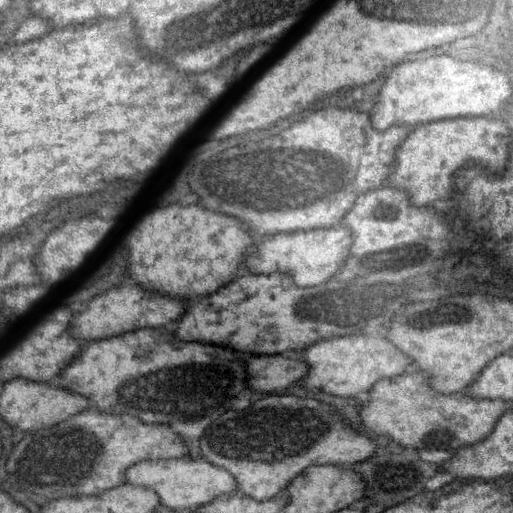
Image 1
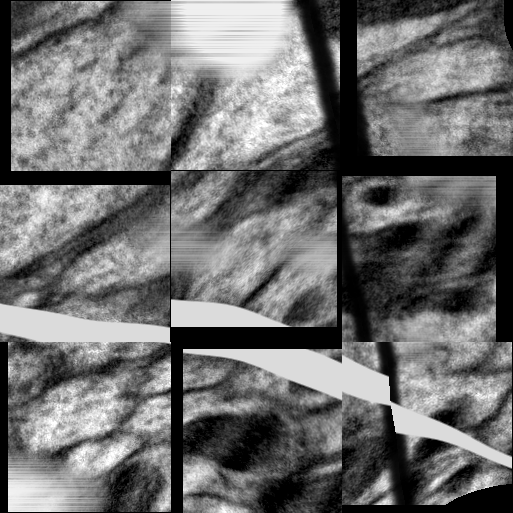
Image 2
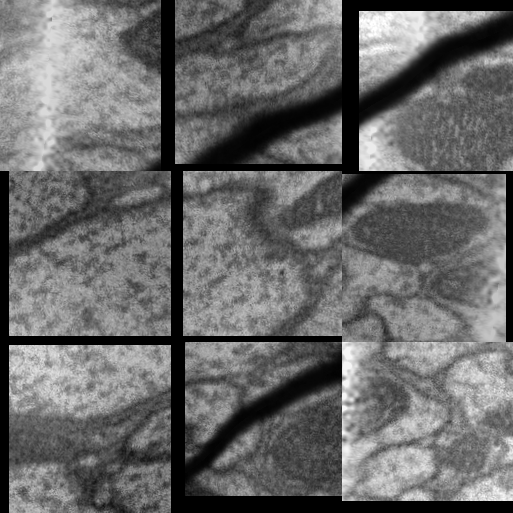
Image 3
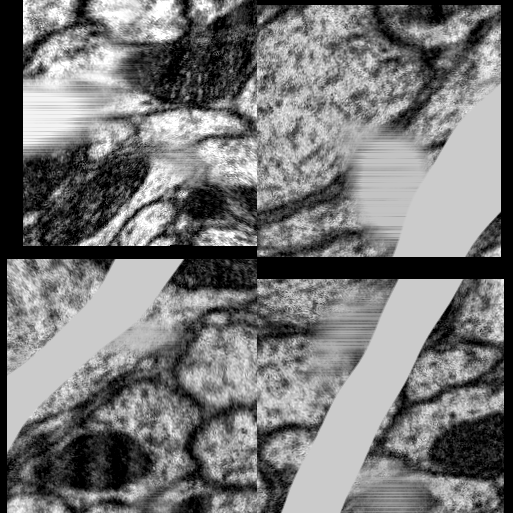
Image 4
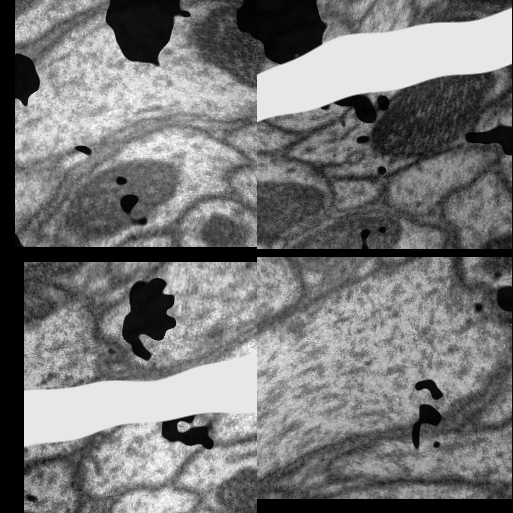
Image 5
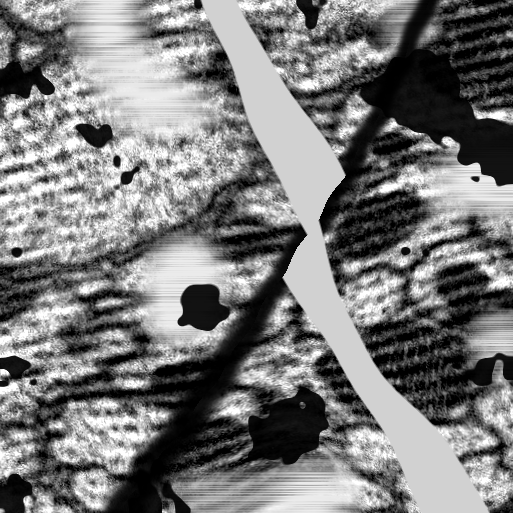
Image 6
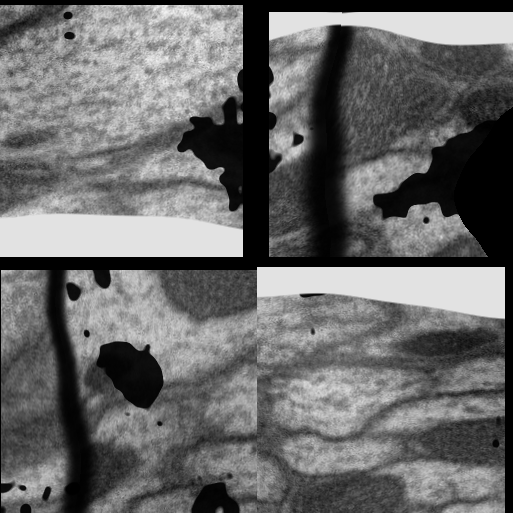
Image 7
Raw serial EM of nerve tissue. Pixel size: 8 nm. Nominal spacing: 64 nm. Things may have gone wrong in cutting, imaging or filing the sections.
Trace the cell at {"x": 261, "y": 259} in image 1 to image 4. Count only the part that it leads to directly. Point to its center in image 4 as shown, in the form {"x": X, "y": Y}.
{"x": 145, "y": 14}

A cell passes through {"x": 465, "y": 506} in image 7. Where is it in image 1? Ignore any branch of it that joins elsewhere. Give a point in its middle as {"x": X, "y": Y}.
{"x": 183, "y": 484}

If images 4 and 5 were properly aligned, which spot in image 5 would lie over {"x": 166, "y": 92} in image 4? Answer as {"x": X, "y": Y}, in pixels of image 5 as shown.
{"x": 397, "y": 147}

